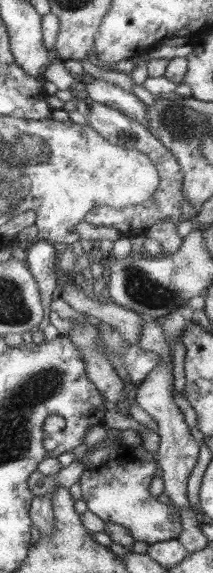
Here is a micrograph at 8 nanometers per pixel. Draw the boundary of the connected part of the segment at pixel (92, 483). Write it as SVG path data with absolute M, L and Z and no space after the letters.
M116 440L111 446L84 455L80 461L85 465L79 480L81 499L86 501L89 512L99 516L105 523L125 527L136 541L148 545L175 539L181 534L180 512L168 505L163 497L152 496L149 491L151 480L159 472L157 456L154 457L145 448L134 451L121 440Z

